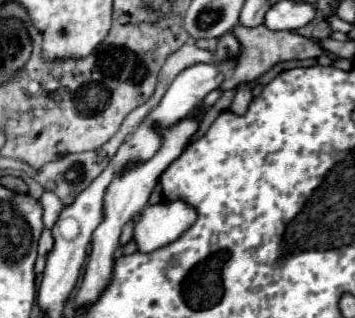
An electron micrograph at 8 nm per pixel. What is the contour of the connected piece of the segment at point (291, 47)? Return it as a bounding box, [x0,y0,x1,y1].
[221,24,325,90]

